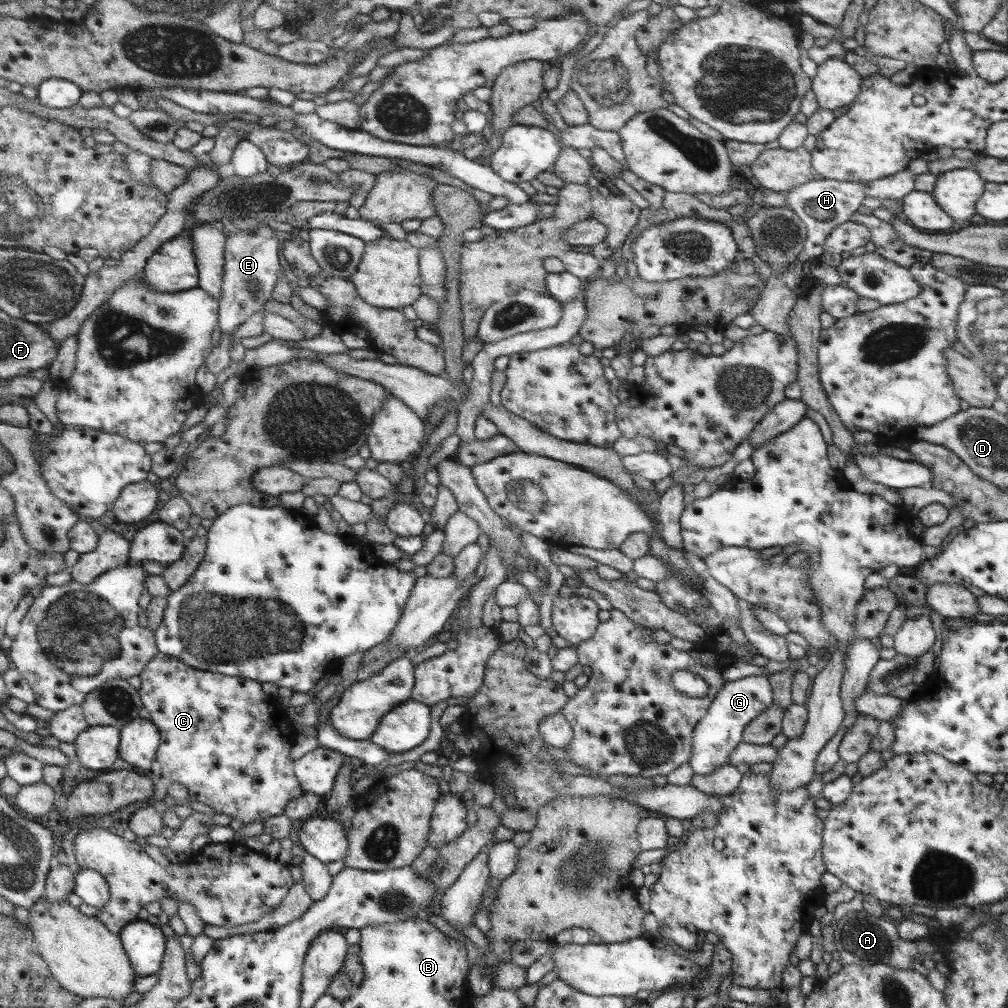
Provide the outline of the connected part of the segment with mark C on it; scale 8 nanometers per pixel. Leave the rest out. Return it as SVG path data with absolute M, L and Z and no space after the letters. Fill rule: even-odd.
M162 652L148 664L141 678L139 691L145 708L163 734L157 766L169 783L180 782L189 789L190 800L203 802L246 825L286 814L287 802L304 793L299 779L294 776L294 760L288 758L296 734L292 726L283 721L286 709L278 704L276 696L264 694L258 681L198 670Z

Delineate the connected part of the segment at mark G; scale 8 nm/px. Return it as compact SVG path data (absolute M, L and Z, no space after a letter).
M751 675L727 681L712 701L707 716L699 721L693 734L693 753L688 763L695 774L710 774L724 763L728 763L729 752L742 741L742 733L746 726L772 705L773 688L768 677Z

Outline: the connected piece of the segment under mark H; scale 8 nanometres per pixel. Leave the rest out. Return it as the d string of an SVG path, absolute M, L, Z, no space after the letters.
M818 178L787 192L788 204L807 226L807 239L802 252L797 256L802 263L818 260L824 252L824 243L828 234L835 226L851 220L858 208L862 206L868 187L869 184L862 181L846 182Z

